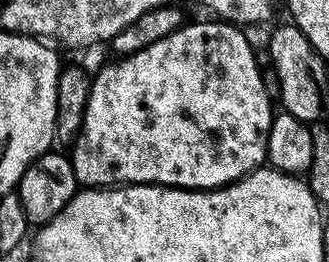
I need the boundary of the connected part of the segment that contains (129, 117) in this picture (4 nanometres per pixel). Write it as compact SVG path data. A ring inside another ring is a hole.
M220 20L213 22L193 22L171 32L163 40L155 40L147 48L134 54L118 57L117 62L102 68L98 74L92 75L93 87L87 100L87 112L83 116L81 130L77 139L71 144L71 161L75 168L78 183L85 188L116 188L122 184L152 184L155 186L175 186L182 190L216 190L219 186L228 186L244 174L250 174L266 161L267 136L271 128L271 120L275 106L269 103L270 87L263 80L262 63L257 63L253 55L253 46L244 29Z

